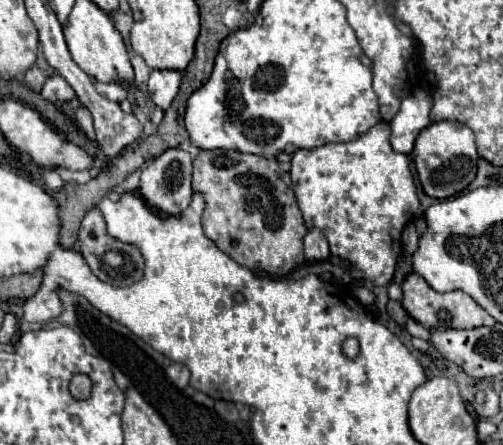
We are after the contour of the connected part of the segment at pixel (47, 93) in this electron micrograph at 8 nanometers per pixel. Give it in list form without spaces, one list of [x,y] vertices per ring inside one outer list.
[[[53,75],[47,79],[41,90],[41,95],[51,103],[61,100],[71,100],[76,97],[73,88],[59,75]]]

